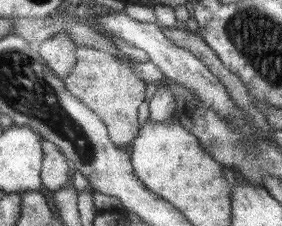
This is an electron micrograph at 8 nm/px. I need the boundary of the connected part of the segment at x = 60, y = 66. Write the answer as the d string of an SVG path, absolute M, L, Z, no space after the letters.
M62 30L58 35L38 46L48 65L56 70L56 74L61 79L66 80L79 60L79 45L72 38L72 34L68 30Z

